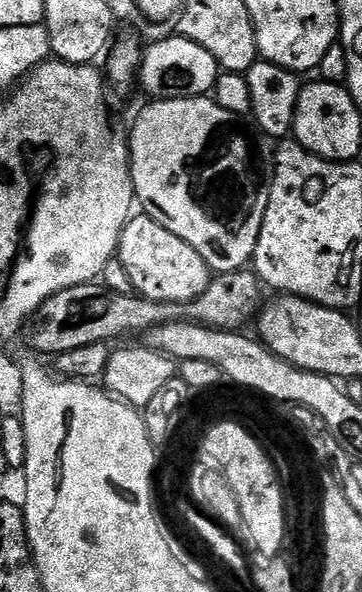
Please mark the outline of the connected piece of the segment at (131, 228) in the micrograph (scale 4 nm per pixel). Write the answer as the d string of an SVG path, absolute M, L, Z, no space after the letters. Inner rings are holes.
M141 212L135 213L126 223L122 239L118 241L116 257L124 264L135 291L153 302L183 303L196 300L206 291L212 277L204 256L200 256L192 244L184 244L180 236L172 236L168 228L160 228L156 220Z

